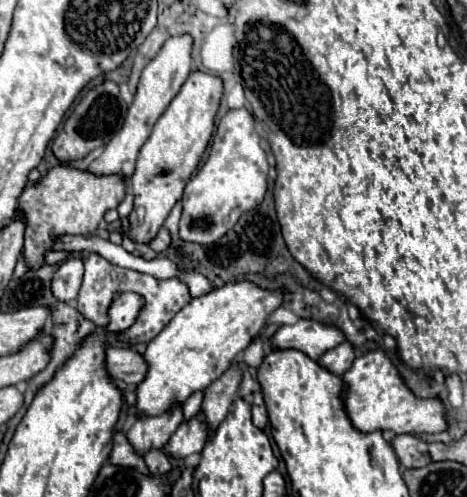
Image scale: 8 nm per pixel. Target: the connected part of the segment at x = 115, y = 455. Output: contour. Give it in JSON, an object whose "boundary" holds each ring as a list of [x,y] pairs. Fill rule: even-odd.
{"boundary":[[[122,433],[114,435],[114,449],[110,453],[110,463],[120,465],[120,467],[134,467],[142,473],[148,473],[148,467],[144,463],[144,459],[140,455],[136,455],[136,451],[132,449],[132,445],[128,443],[128,439]]]}

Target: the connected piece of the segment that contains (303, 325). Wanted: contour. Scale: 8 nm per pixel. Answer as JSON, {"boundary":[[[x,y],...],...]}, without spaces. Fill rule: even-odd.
{"boundary":[[[300,319],[296,325],[284,325],[280,331],[276,331],[270,345],[278,349],[298,349],[312,359],[320,359],[320,353],[326,353],[344,341],[346,337],[340,333],[340,329],[320,325],[320,321]]]}

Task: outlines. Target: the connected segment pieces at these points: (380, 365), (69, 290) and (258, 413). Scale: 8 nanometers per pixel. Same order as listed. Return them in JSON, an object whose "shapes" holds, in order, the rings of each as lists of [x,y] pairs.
{"shapes":[[[[380,349],[370,351],[364,357],[358,357],[352,363],[350,371],[346,371],[342,377],[346,383],[344,405],[346,405],[348,417],[352,425],[364,433],[390,429],[394,433],[420,435],[420,433],[442,433],[448,429],[446,409],[444,409],[442,399],[440,397],[432,397],[432,399],[416,397],[404,383],[402,375],[398,373],[390,357]]],[[[68,257],[66,261],[60,263],[52,277],[52,293],[58,301],[70,303],[76,301],[78,289],[82,285],[82,275],[84,275],[84,265],[76,257]]],[[[254,393],[254,403],[252,403],[252,423],[258,429],[264,429],[268,425],[268,413],[266,405],[262,401],[262,393]]]]}

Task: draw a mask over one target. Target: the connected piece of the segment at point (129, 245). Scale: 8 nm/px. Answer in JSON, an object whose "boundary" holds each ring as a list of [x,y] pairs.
{"boundary":[[[124,235],[122,247],[124,247],[128,253],[132,253],[132,255],[136,255],[136,257],[142,257],[142,259],[146,259],[146,261],[152,261],[152,259],[158,257],[158,253],[156,253],[154,249],[150,249],[148,245],[142,245],[142,243],[134,243],[134,241],[130,241],[126,235]]]}

